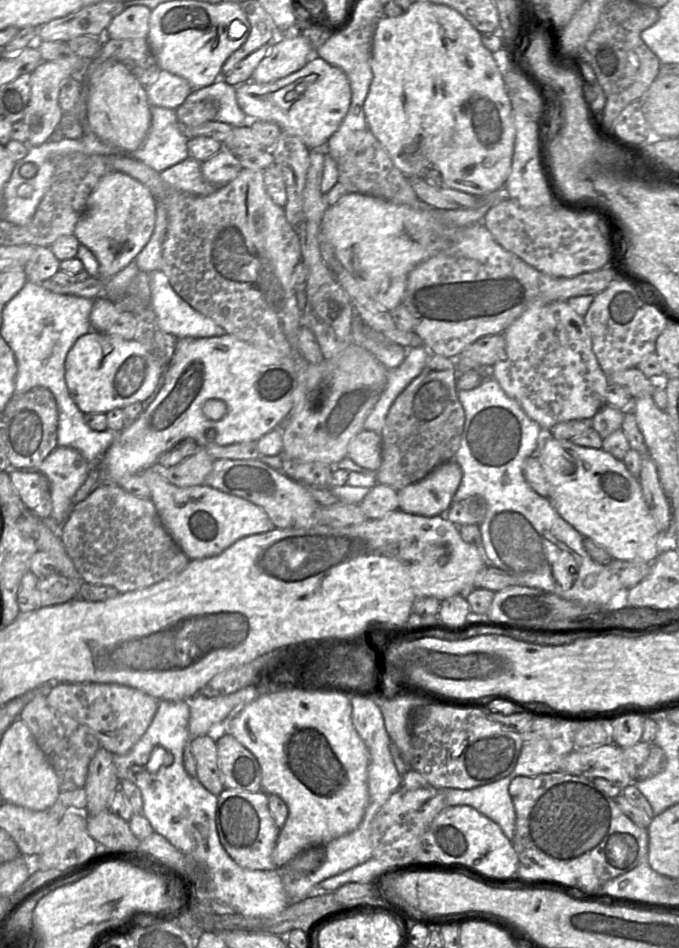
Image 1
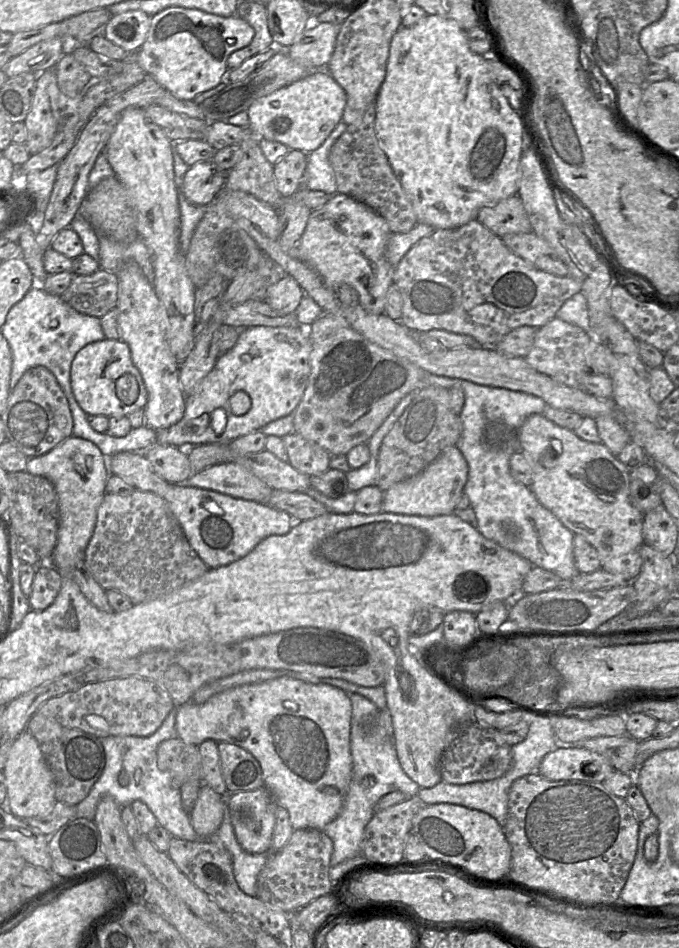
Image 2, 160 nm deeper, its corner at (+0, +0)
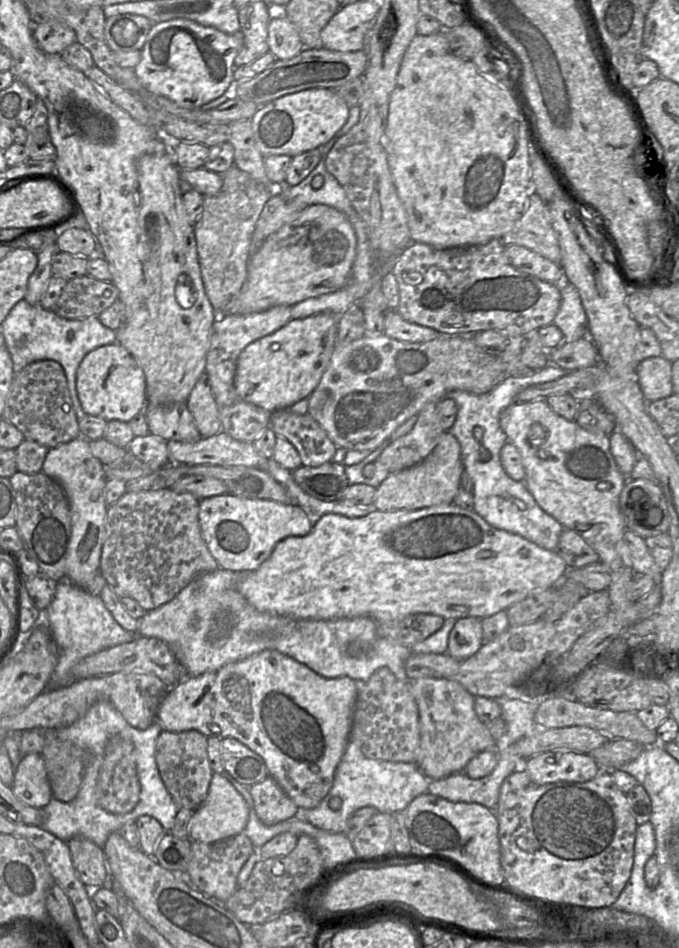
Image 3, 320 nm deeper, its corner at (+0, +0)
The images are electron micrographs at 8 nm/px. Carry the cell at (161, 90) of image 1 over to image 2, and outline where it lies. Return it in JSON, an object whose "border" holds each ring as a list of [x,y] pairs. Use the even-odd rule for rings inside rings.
{"border":[[[146,76],[143,82],[107,100],[88,120],[70,152],[58,164],[52,193],[38,233],[38,242],[43,251],[51,246],[51,242],[58,232],[69,227],[80,213],[81,205],[89,192],[89,174],[98,155],[103,152],[110,139],[121,114],[128,108],[144,108],[151,104],[157,104],[157,99],[164,91],[167,90],[153,77]]]}

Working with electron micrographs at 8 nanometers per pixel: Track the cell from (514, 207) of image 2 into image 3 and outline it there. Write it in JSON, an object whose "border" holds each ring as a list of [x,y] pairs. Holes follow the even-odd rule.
{"border":[[[532,185],[526,211],[500,239],[504,246],[519,245],[558,265],[560,263],[559,243],[547,203],[532,190]]]}

